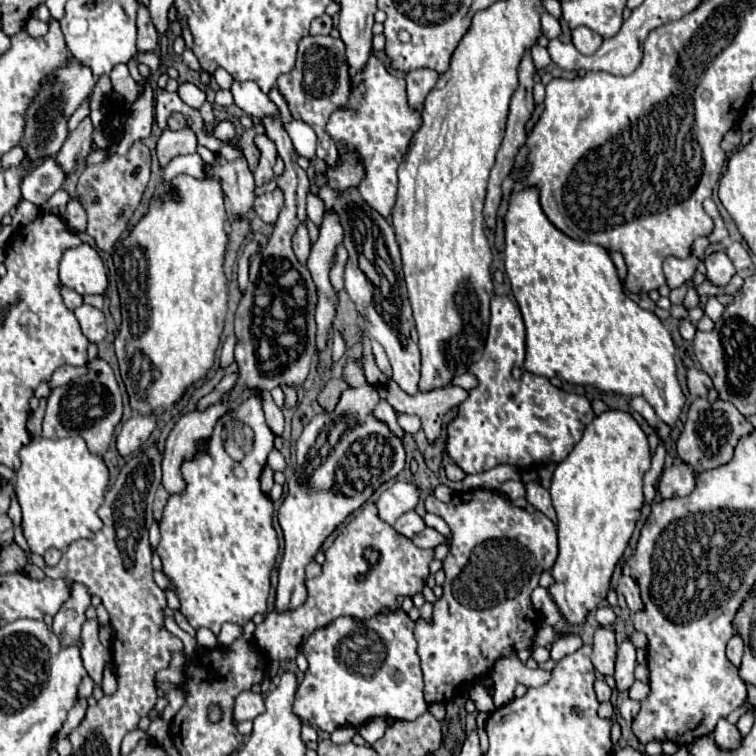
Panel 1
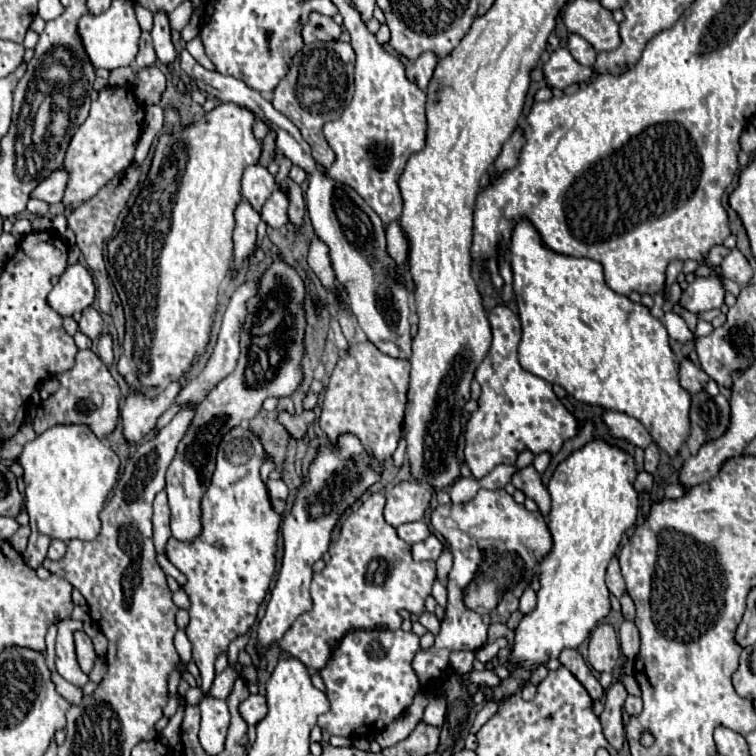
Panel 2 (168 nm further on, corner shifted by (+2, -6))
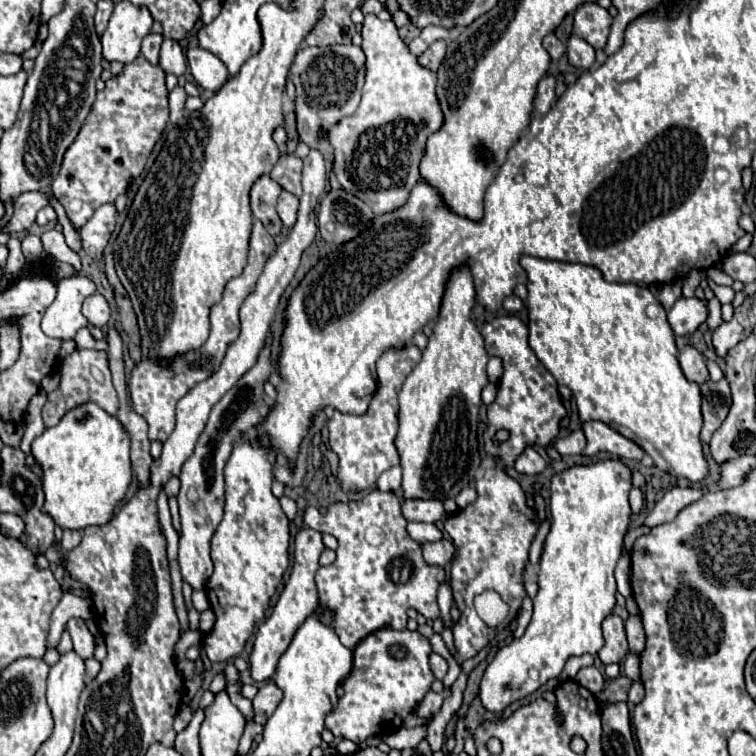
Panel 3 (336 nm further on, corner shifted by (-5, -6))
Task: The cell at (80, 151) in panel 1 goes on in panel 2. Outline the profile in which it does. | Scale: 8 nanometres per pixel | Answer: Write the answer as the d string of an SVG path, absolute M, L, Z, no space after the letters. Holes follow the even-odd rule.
M57 168L57 172L53 172L53 176L47 176L35 190L33 190L33 198L45 200L47 204L55 204L61 202L61 196L65 192L65 184L69 182L69 172L65 172L65 168Z

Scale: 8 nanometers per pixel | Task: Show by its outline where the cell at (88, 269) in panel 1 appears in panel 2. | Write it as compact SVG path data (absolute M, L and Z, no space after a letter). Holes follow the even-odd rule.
M71 264L59 276L59 282L53 286L47 296L49 306L61 316L73 316L83 308L89 308L95 300L97 288L91 272L83 264Z

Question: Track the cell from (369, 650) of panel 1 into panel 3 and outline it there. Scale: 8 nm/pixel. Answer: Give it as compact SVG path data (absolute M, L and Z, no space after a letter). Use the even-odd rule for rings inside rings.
M382 628L368 634L354 648L354 670L342 684L344 696L338 700L338 706L326 716L326 728L336 738L346 738L356 744L368 736L396 732L434 682L428 664L430 652L430 640L418 632Z

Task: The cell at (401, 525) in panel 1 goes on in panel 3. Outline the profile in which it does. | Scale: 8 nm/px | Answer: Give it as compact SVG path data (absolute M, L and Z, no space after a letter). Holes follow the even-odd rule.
M408 522L408 534L418 542L436 542L442 538L442 532L436 528L436 524L424 524L424 522Z

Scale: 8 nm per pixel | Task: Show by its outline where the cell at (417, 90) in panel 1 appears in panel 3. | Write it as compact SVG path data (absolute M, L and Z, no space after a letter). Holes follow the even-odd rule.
M436 40L428 46L428 50L420 56L420 64L424 64L426 68L430 70L438 70L440 62L444 60L444 54L446 54L446 42L444 40Z

